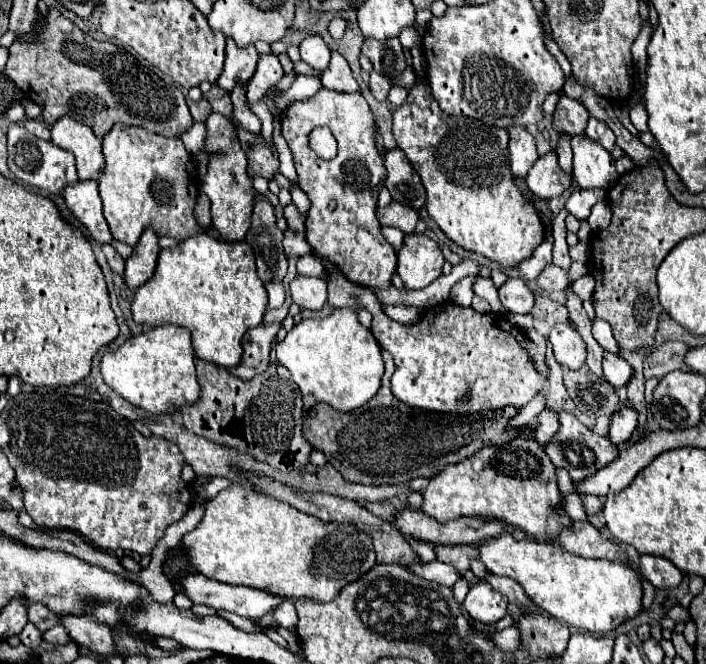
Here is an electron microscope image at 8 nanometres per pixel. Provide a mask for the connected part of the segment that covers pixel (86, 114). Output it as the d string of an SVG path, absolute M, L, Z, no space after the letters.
M49 9L39 39L17 39L9 47L5 75L29 101L41 107L41 119L49 127L55 125L59 117L67 115L89 125L99 139L103 139L117 123L125 127L143 127L165 137L179 137L195 123L185 95L175 83L159 79L123 47L85 35L65 19L59 9Z

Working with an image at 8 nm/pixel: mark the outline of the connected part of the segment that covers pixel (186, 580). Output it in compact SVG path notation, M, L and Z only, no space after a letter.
M187 575L179 579L177 585L179 593L187 595L195 605L207 605L217 611L225 609L247 619L259 619L283 601L271 597L271 593L259 593L259 589L219 585L219 581L207 581L207 577L199 575Z

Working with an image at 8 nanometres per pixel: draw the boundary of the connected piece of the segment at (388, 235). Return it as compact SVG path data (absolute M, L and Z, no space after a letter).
M383 227L381 231L383 231L385 239L399 251L403 245L403 233L399 233L399 229L391 229L391 227Z

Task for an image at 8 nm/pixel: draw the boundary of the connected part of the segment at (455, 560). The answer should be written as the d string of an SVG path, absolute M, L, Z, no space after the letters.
M437 545L435 553L439 561L453 565L463 575L471 569L471 561L479 559L479 545L455 545L455 547Z

